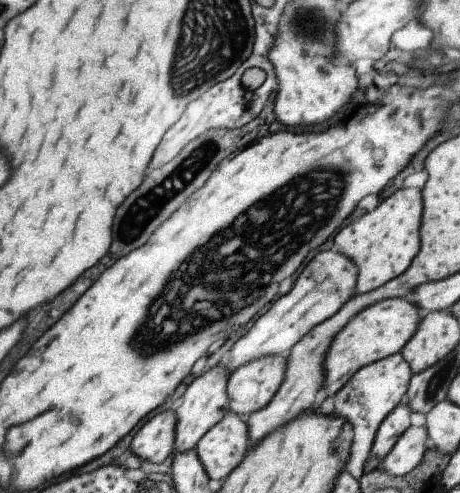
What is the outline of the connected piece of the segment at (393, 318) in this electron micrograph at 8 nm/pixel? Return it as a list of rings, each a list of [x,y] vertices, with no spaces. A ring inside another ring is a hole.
[[[393,297],[372,303],[351,317],[333,337],[324,356],[325,380],[320,395],[333,396],[361,367],[399,353],[420,323],[417,309],[408,298]]]

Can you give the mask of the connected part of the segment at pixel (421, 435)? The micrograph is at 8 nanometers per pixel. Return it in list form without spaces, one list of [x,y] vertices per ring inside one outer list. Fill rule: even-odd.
[[[409,425],[382,458],[379,468],[390,475],[403,476],[421,462],[427,448],[429,444],[425,426]]]

